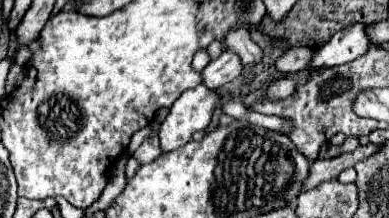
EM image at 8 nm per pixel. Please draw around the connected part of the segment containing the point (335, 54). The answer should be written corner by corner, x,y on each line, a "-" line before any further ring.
348,26
348,30
340,30
336,38
330,38
324,46
320,46
312,58
310,58
310,68
326,68
326,66
338,66
352,62
364,50
368,50
370,40
364,32
366,26

